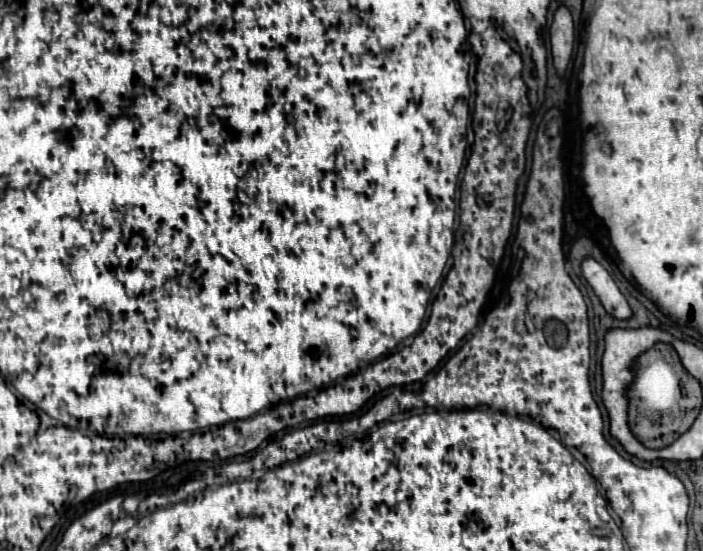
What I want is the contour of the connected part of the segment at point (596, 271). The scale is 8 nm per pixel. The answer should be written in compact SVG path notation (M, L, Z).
M587 258L583 262L583 276L611 316L631 318L631 308L629 308L625 296L619 292L617 284L613 282L609 272L599 262L595 262L593 258Z

